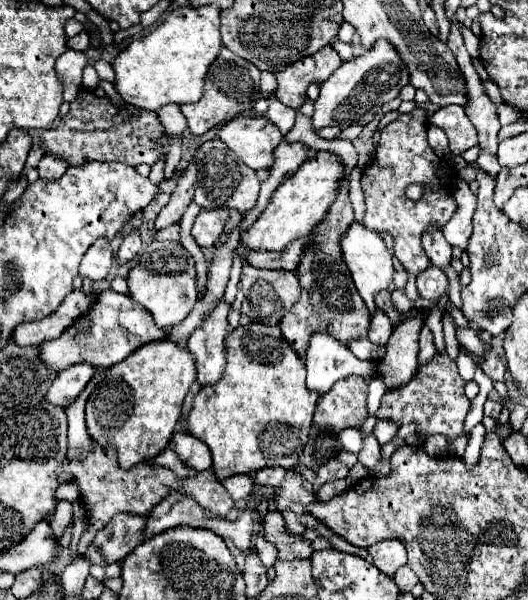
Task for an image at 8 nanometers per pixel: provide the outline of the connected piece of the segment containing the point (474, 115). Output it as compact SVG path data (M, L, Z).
M451 24L451 34L449 34L449 40L447 40L447 46L451 48L451 52L453 52L453 56L455 56L457 64L459 64L459 70L461 70L461 74L463 74L463 78L465 78L465 84L467 84L467 104L465 104L463 108L465 108L465 114L467 114L467 118L473 122L473 126L475 126L475 130L477 130L477 136L479 136L479 148L481 148L481 152L479 152L477 164L479 164L479 168L481 168L483 172L487 172L491 178L497 178L497 174L501 172L501 166L499 166L495 154L497 154L497 144L499 144L497 132L499 132L501 124L499 124L497 114L495 114L495 104L485 96L483 86L481 86L481 78L477 76L477 72L475 72L475 68L473 68L473 64L471 64L471 58L469 58L467 50L465 50L465 44L463 44L463 36L461 36L461 32L457 34L455 24Z

